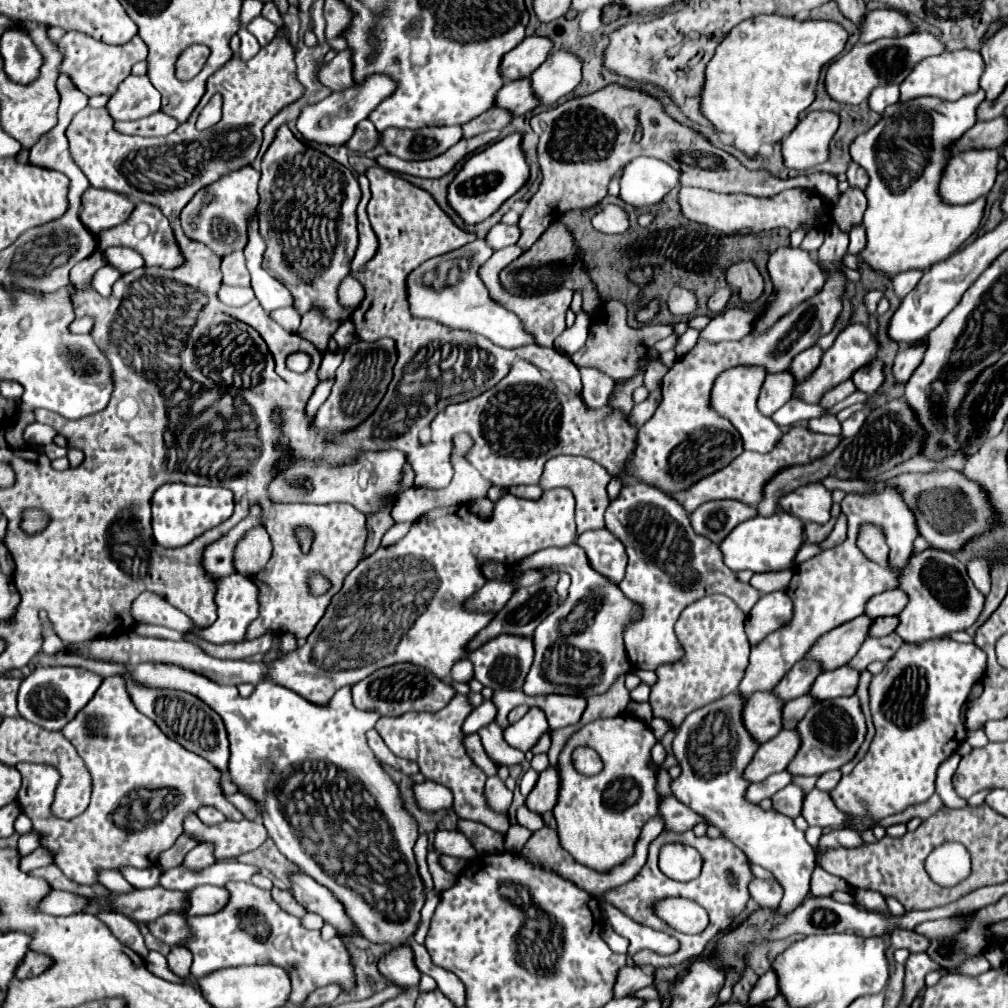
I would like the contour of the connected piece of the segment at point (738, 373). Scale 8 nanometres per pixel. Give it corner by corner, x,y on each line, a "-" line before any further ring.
740,366
740,368
730,368
730,370
722,372
716,378
714,388
712,388
712,406
716,408
716,412
724,414
734,424
734,428
740,432
740,436
744,440
744,450
770,452
782,436
782,430
774,424
774,420
766,418
762,412
758,412
758,406
756,406
764,378
766,378
764,368

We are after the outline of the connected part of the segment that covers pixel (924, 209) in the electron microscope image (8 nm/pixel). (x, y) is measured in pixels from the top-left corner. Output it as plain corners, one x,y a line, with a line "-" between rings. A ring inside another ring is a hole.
984,90
962,96
956,102
924,96
920,100
898,102
884,110
882,122
860,134
850,154
868,176
868,210
864,228
868,246
860,254
874,270
898,274
910,268
928,270
932,264
952,256
980,226
986,198
962,206
950,206
938,194
942,170
948,166
950,148
974,126
974,110
984,100
-
902,144
902,148
894,148

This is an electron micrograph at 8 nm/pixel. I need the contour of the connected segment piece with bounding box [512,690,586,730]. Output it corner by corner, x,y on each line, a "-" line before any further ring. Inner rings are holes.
512,690
520,692
520,704
528,706
540,706
540,710
546,714
550,730
572,726
580,720
586,700
582,696
571,696
561,694
548,694
548,696
527,696
521,690

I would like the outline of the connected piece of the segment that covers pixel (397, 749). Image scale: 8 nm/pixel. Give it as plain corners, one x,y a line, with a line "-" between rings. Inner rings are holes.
456,696
444,710
440,712
408,712
398,718
380,718
376,724
378,734
386,742
386,746
400,758
408,758
420,764
420,772
438,784
448,786
454,792
454,812
458,818
482,822
488,828
506,834
510,828
510,818
506,812
496,812
488,806
484,796
486,774
472,762
462,744
464,732
462,724
472,712
472,704
466,696

